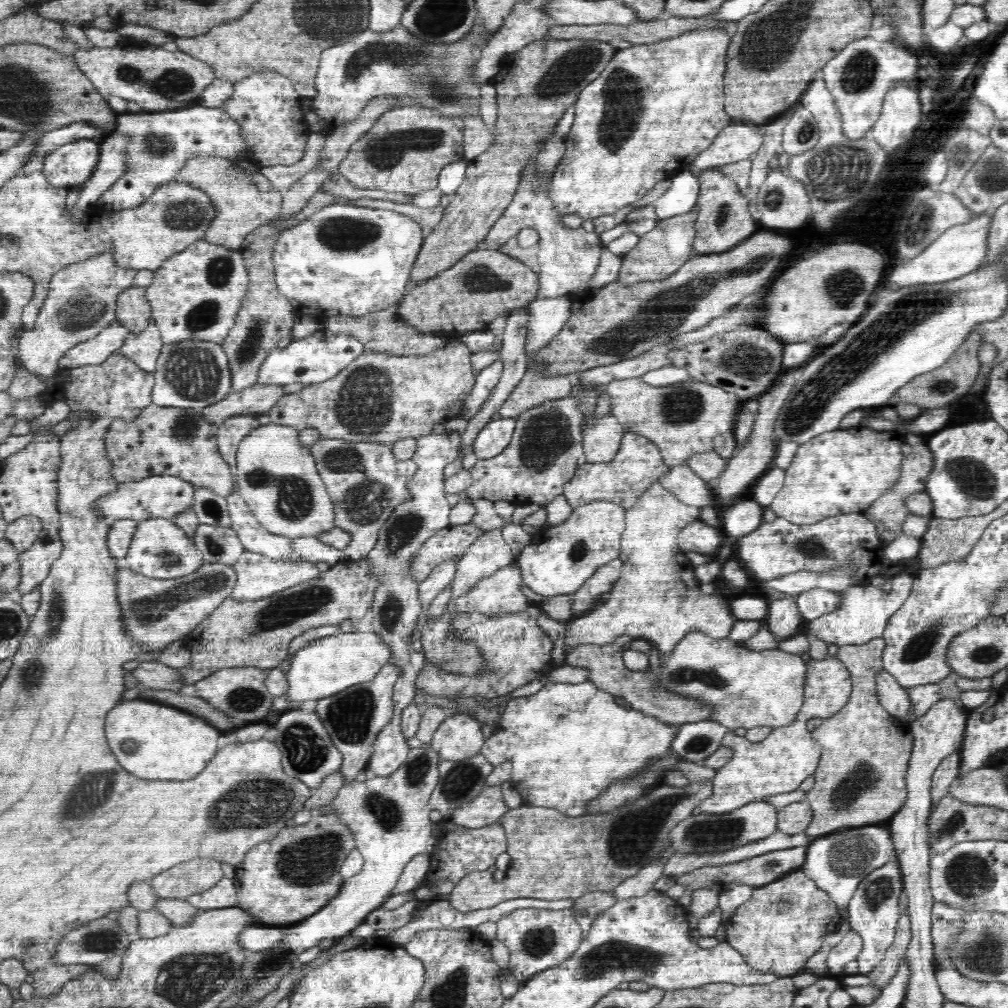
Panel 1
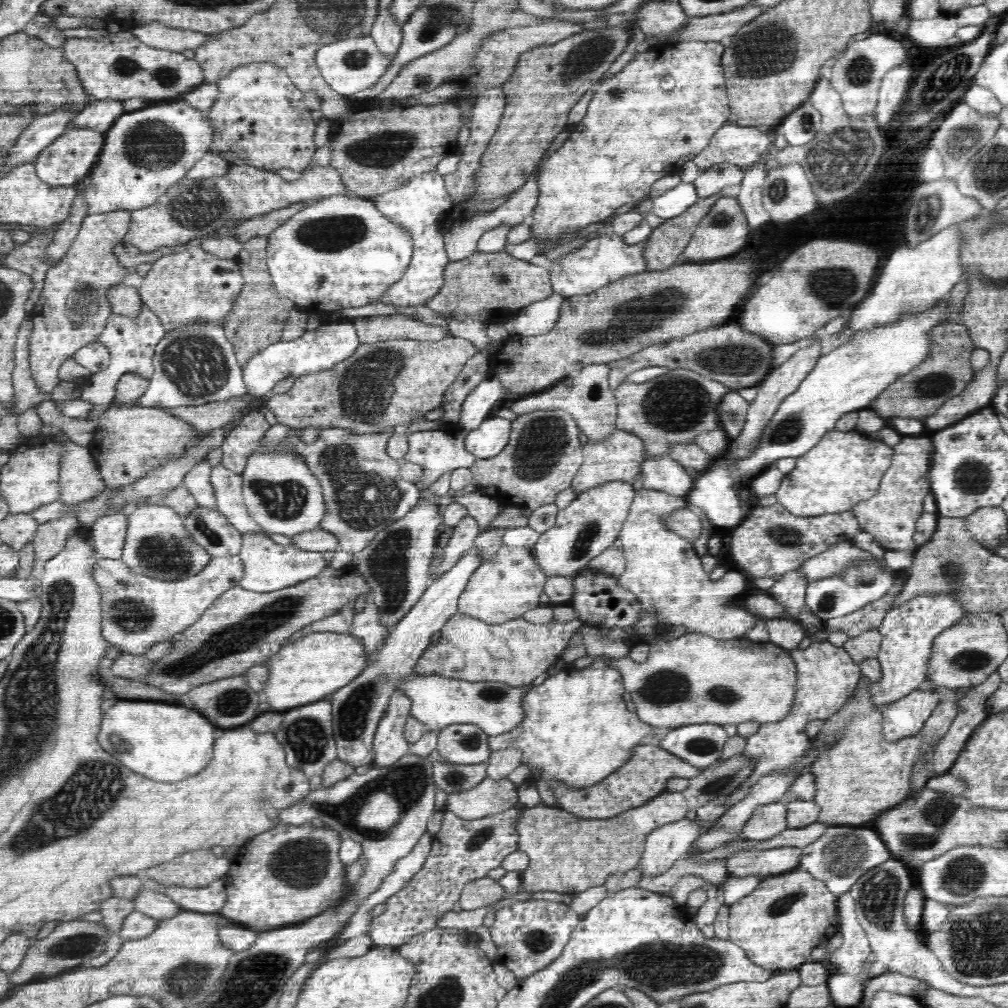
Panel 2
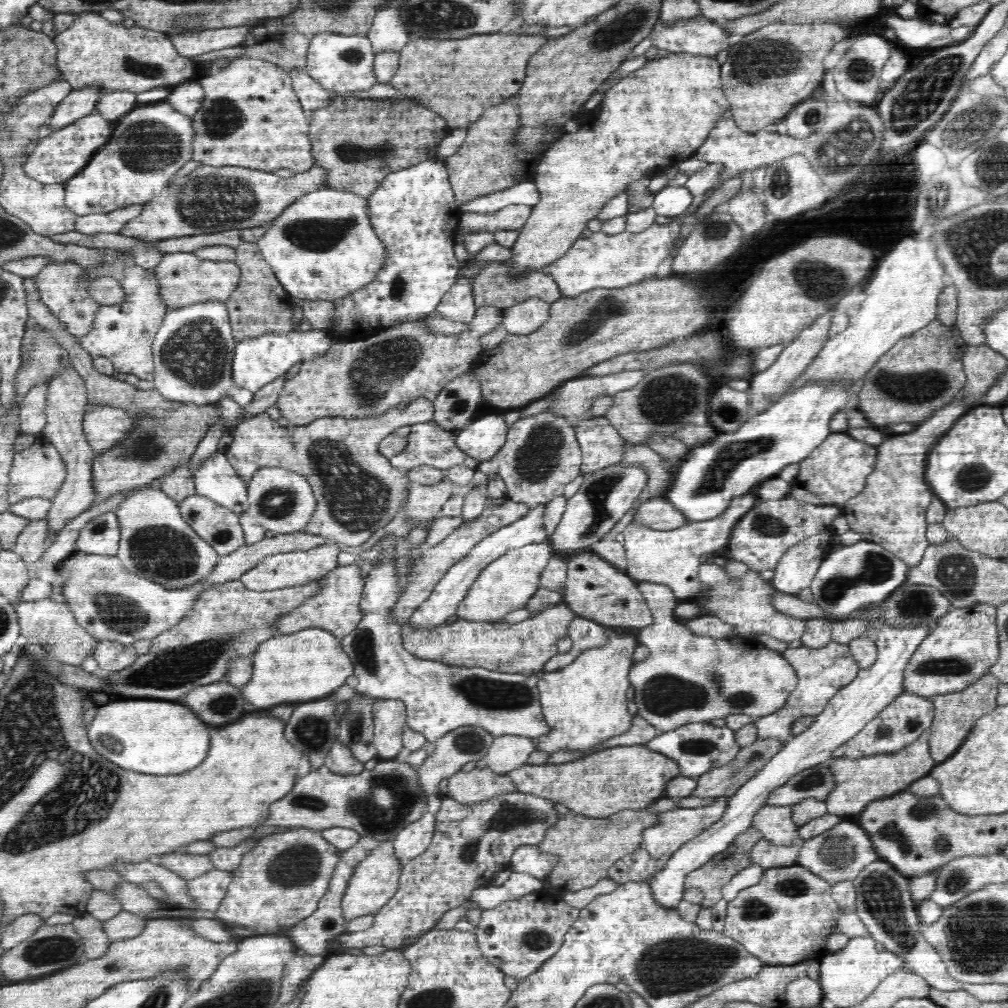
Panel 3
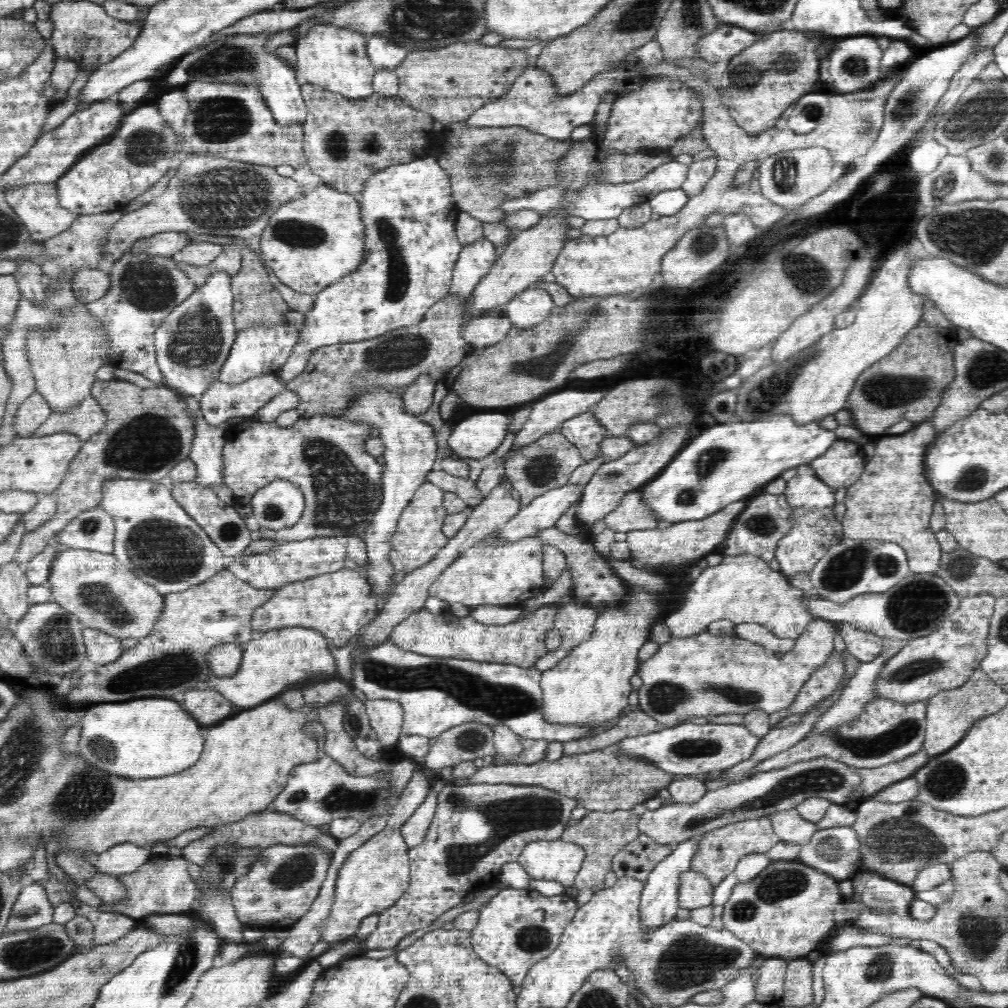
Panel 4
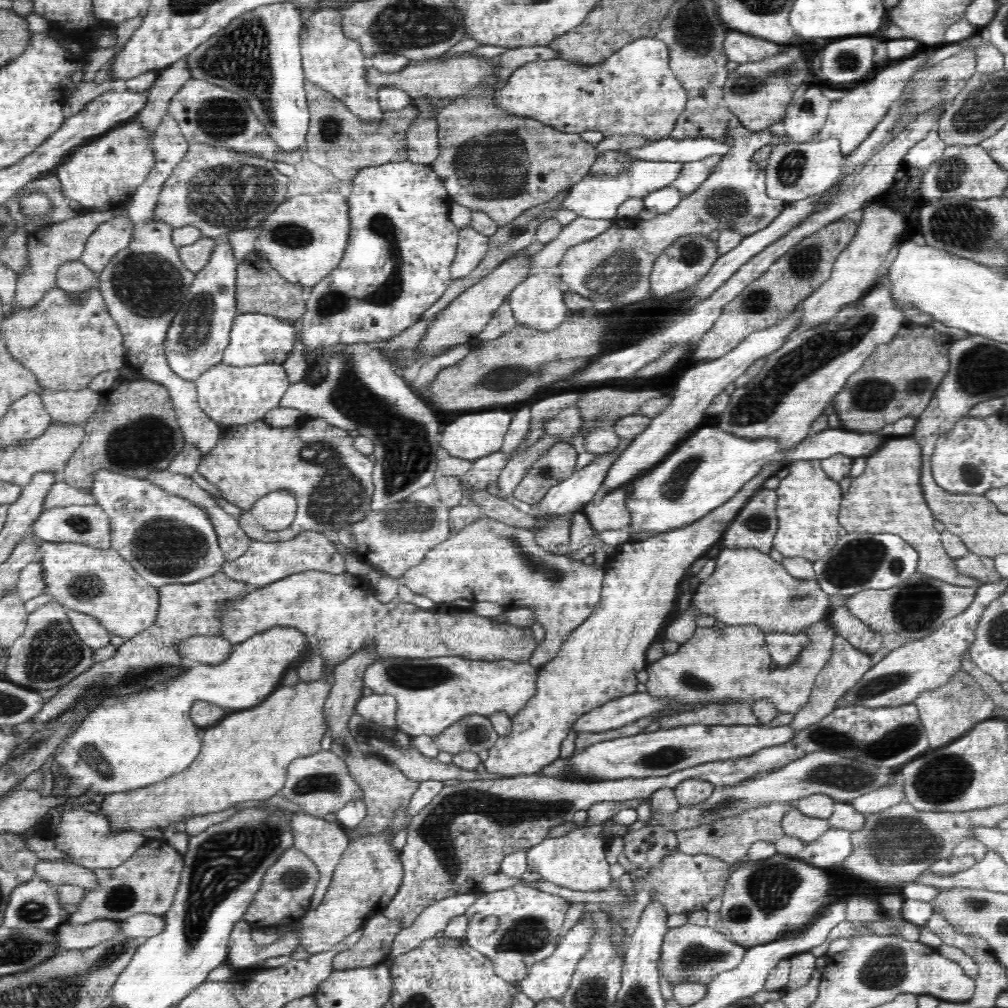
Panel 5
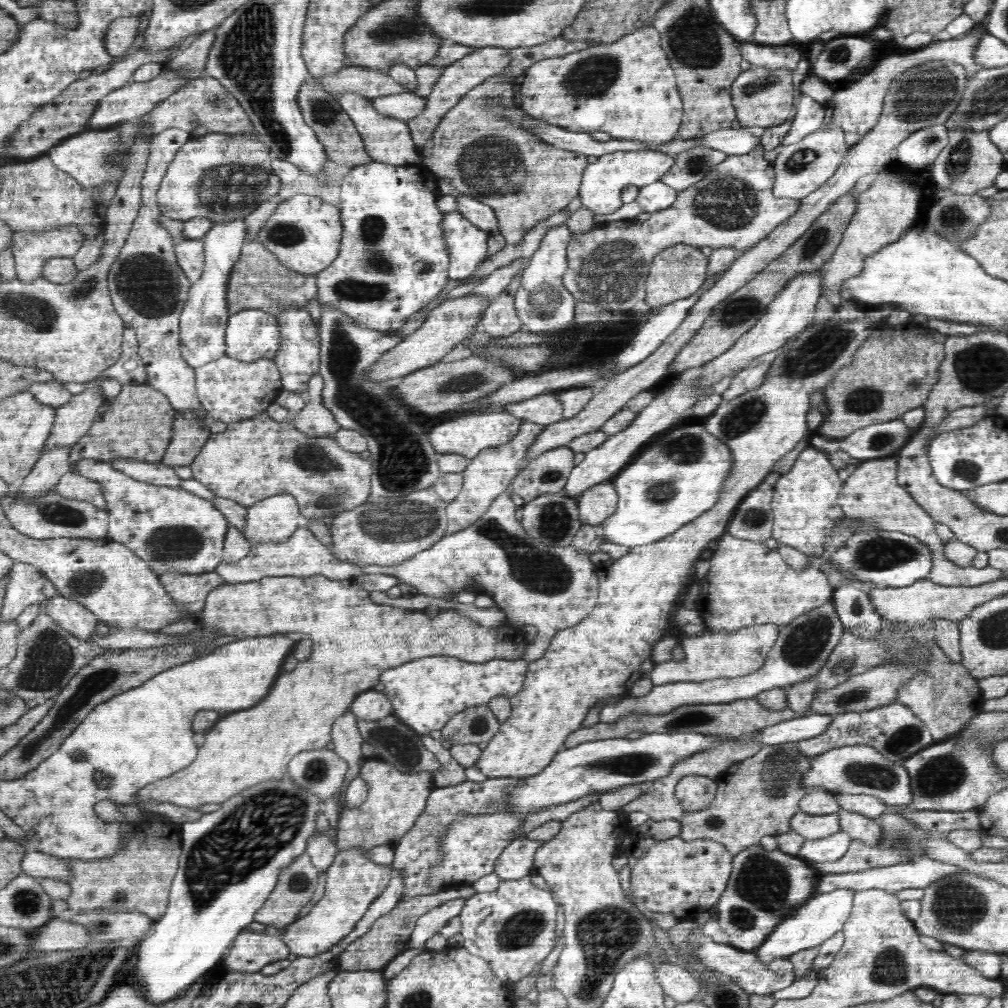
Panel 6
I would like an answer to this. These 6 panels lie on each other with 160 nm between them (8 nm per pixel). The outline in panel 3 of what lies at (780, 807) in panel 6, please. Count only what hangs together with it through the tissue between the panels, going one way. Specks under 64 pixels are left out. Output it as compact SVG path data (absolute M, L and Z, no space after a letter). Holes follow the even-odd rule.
M750 826L727 850L710 858L704 866L689 872L685 876L684 890L700 889L704 897L700 906L712 909L723 900L722 886L726 886L738 871L750 865L748 855L761 840L764 840L764 835Z

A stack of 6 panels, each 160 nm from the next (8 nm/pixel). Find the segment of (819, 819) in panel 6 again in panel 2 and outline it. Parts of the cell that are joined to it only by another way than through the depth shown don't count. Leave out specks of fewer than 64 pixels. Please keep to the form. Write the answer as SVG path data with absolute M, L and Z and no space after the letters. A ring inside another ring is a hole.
M781 800L756 808L754 814L742 825L740 839L760 841L778 836L788 828L786 814L787 803Z

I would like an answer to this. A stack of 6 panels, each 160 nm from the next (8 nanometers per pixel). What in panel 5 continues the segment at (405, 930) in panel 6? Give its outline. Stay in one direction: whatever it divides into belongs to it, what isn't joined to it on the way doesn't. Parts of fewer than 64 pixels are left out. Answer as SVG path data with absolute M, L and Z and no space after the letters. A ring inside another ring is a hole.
M382 915L370 917L363 926L360 940L344 952L338 953L333 966L338 970L362 968L385 961L385 951L396 932L396 925Z

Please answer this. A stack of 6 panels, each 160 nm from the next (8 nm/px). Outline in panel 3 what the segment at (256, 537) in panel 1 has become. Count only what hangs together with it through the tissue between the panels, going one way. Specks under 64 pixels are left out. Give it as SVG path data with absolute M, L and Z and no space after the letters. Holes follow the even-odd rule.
M217 450L210 454L210 458L196 468L193 479L200 496L213 500L239 517L249 510L246 483L240 479L225 453Z

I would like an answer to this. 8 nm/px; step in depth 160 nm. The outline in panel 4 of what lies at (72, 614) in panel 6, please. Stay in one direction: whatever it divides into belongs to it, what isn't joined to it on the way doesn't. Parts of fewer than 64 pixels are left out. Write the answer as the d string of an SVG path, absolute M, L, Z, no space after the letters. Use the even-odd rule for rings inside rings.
M84 627L82 634L87 658L99 666L116 662L116 658L120 658L120 654L126 649L119 639L100 630Z

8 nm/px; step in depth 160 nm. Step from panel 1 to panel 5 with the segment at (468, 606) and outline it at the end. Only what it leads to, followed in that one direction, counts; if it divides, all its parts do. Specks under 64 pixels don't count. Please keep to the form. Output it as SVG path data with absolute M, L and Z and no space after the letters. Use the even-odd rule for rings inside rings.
M485 514L460 532L451 534L448 540L434 546L420 563L402 576L404 586L416 594L431 598L435 603L452 603L458 598L465 598L474 602L496 602L506 611L522 607L530 608L535 613L534 622L540 623L545 630L544 640L537 644L529 660L529 663L537 669L550 662L558 654L560 646L568 640L568 634L591 616L601 601L605 574L603 568L595 564L585 566L582 561L572 561L569 554L556 556L546 552L536 542L532 531L508 526Z

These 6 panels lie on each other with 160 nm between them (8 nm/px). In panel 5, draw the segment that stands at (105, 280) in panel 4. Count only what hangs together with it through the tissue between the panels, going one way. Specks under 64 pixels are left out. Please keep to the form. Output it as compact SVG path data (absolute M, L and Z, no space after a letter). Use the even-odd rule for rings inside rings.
M82 261L64 262L56 274L57 286L66 292L80 293L99 287L96 272L84 265Z

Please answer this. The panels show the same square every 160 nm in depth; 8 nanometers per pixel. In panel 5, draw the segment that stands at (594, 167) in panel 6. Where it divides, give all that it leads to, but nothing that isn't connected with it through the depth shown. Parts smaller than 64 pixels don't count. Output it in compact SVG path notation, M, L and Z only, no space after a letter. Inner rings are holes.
M634 160L626 170L618 176L584 176L570 190L566 191L561 202L561 208L572 210L576 216L589 219L604 219L611 221L617 216L620 204L628 198L644 198L650 192L672 185L678 178L683 164L681 162L658 162L649 160Z

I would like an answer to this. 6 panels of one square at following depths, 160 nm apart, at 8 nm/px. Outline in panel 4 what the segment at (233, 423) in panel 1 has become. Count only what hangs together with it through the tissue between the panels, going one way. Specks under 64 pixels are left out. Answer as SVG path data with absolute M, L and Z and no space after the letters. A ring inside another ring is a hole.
M429 374L418 376L410 386L402 390L403 409L412 416L420 416L430 410L436 388L440 382L433 380ZM314 415L300 419L294 426L283 428L276 422L257 422L248 420L243 424L232 425L226 432L226 444L222 450L224 459L224 484L232 490L235 502L250 503L252 495L273 480L286 479L304 493L305 508L302 518L294 525L282 530L270 530L261 527L256 538L272 541L301 541L324 536L342 538L354 534L360 538L371 525L374 513L382 502L382 468L375 456L364 448L364 444L375 435L374 428L362 422L349 422L342 417Z

